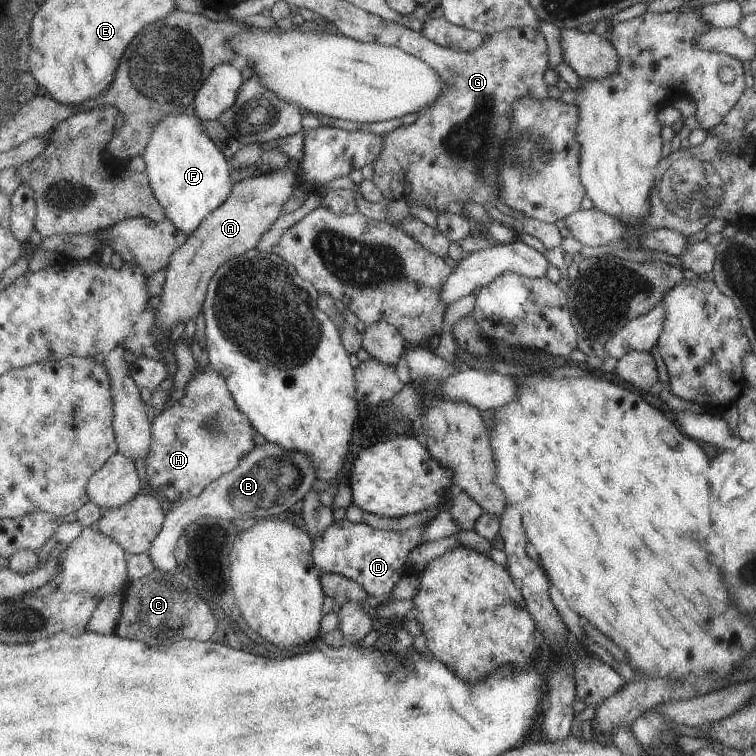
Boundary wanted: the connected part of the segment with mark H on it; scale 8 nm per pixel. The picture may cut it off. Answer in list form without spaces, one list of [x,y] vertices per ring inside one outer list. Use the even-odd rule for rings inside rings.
[[[207,364],[192,372],[187,382],[186,394],[167,410],[161,409],[150,424],[150,441],[144,456],[146,482],[163,491],[166,500],[182,501],[199,495],[219,475],[235,468],[237,463],[253,448],[253,428],[248,418],[237,408],[224,378]]]

